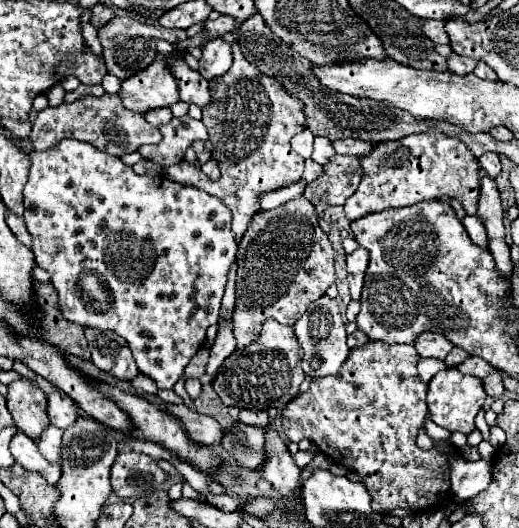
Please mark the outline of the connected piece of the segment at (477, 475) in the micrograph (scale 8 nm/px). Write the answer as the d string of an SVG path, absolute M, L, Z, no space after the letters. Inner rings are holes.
M452 459L452 493L466 501L484 491L492 483L492 465L484 459L468 463L466 459Z

